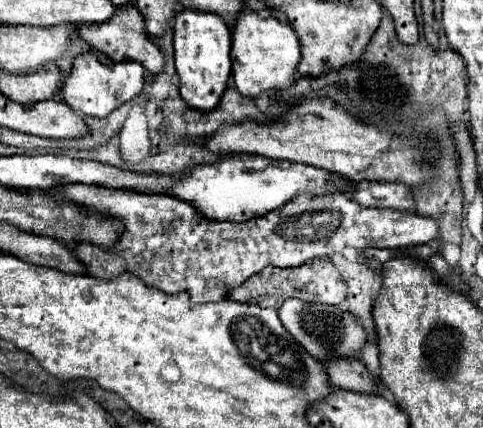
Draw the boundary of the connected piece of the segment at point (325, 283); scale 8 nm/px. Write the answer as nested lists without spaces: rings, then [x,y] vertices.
[[[321,257],[317,261],[311,261],[303,267],[289,267],[289,269],[279,269],[279,267],[265,267],[263,273],[253,275],[247,283],[243,283],[241,287],[231,291],[231,301],[249,301],[249,303],[257,303],[259,307],[273,307],[279,309],[281,303],[289,297],[299,297],[301,299],[309,299],[311,303],[325,303],[325,305],[339,305],[341,301],[347,299],[347,285],[341,277],[341,273],[335,269],[335,265],[327,259]]]

